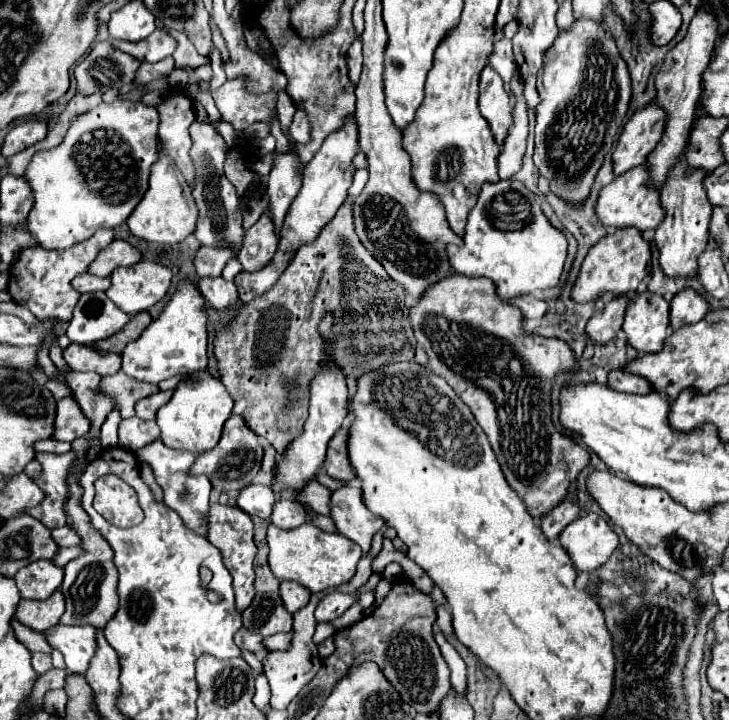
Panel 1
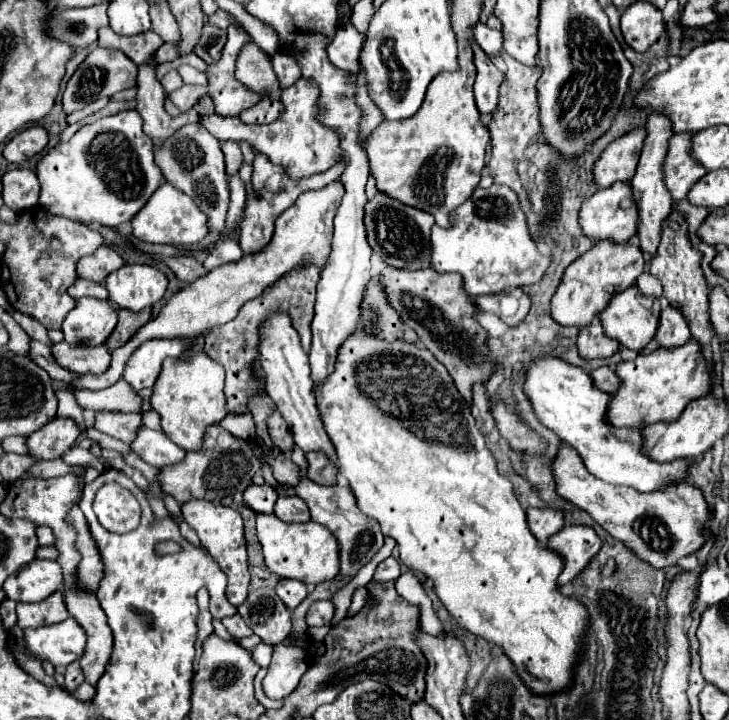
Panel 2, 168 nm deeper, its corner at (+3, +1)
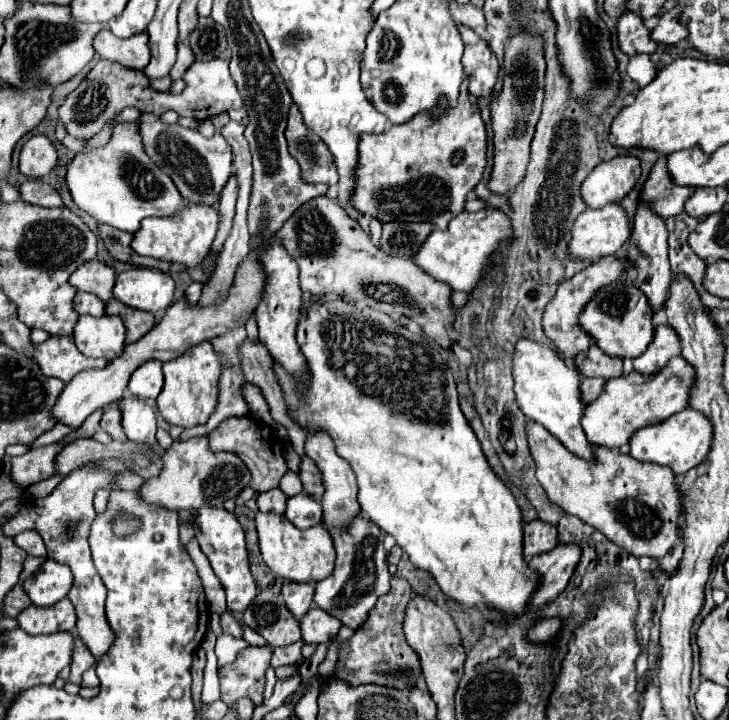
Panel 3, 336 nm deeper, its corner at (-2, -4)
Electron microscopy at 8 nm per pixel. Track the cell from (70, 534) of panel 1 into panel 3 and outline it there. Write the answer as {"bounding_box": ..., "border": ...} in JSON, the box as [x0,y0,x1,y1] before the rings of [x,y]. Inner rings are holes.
{"bounding_box":[15,530,47,556],"border":[[[31,530],[21,532],[19,536],[15,536],[15,544],[19,544],[19,548],[23,548],[31,556],[47,556],[47,548],[39,532],[31,532]]]}

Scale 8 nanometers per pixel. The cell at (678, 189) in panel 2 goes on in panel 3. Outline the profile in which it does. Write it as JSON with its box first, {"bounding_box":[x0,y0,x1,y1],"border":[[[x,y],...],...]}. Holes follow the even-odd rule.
{"bounding_box":[641,156,695,218],"border":[[[659,156],[643,184],[641,198],[651,202],[651,208],[659,216],[669,218],[683,212],[683,204],[689,200],[693,190],[695,188],[679,188],[677,184],[671,184],[671,176],[667,176],[667,156]]]}

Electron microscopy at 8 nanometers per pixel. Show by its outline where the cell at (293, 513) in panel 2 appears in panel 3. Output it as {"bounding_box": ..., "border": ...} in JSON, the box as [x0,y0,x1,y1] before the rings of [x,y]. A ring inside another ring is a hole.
{"bounding_box":[285,492,323,530],"border":[[[301,492],[301,494],[297,494],[297,496],[293,496],[293,498],[287,500],[285,518],[293,526],[297,526],[299,530],[307,530],[311,526],[317,526],[323,520],[321,504],[313,496]]]}

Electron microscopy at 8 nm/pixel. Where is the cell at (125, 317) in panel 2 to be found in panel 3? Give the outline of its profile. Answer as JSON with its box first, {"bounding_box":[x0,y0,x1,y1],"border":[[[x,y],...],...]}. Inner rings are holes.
{"bounding_box":[107,298,155,344],"border":[[[111,298],[107,302],[107,314],[115,314],[123,320],[123,324],[127,328],[127,344],[145,336],[155,324],[155,316],[151,312],[141,312],[141,310],[129,308],[115,298]]]}

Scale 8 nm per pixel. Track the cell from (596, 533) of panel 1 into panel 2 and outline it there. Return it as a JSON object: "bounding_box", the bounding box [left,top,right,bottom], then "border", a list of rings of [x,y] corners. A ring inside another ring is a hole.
{"bounding_box":[546,525,602,585],"border":[[[572,525],[572,527],[562,527],[556,535],[552,535],[546,547],[564,559],[564,569],[558,577],[558,585],[566,585],[600,551],[602,541],[590,527]]]}

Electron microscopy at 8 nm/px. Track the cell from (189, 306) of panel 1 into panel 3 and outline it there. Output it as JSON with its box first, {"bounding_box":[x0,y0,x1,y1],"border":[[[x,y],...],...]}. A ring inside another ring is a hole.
{"bounding_box":[127,360,163,398],"border":[[[149,360],[147,364],[141,364],[139,370],[131,374],[127,392],[139,398],[157,398],[163,388],[163,374],[161,374],[159,360]]]}

